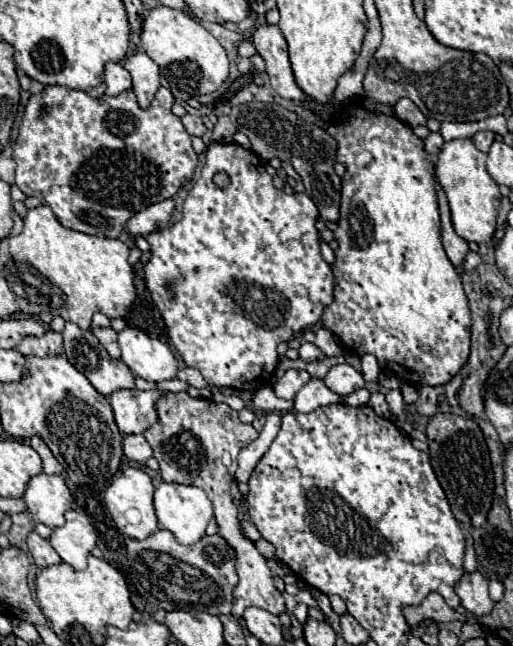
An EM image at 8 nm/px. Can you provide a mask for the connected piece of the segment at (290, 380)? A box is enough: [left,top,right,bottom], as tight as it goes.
[273,370,311,400]

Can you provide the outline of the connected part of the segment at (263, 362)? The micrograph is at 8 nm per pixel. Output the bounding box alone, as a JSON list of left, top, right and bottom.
[145,142,333,392]

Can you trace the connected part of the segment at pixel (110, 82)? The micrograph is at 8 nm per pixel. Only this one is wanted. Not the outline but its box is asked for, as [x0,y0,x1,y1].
[103,62,131,96]

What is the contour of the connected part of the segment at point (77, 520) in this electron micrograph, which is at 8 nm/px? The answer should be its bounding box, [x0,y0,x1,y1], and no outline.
[49,510,97,570]

